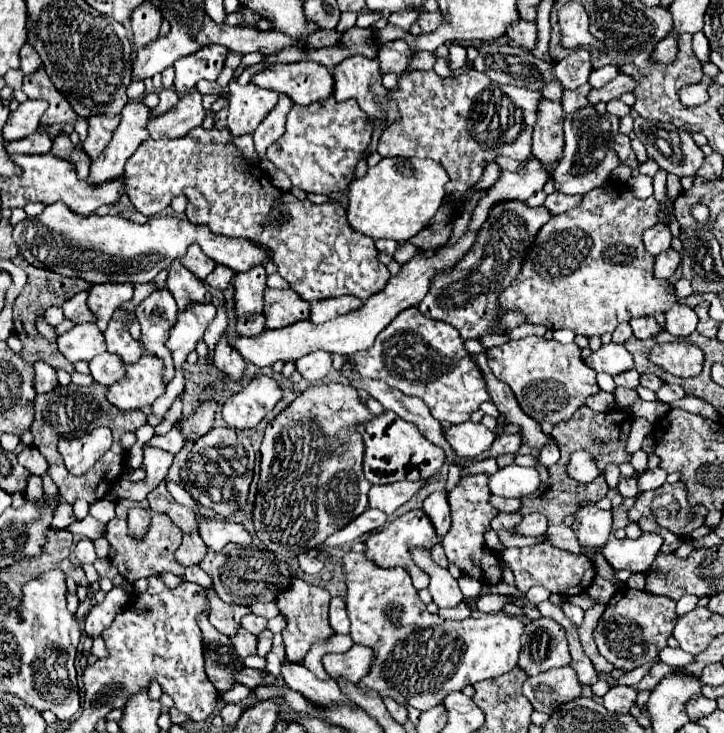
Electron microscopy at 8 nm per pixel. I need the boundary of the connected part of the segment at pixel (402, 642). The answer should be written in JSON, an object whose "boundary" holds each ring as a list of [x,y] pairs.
{"boundary":[[[347,552],[343,556],[343,572],[345,572],[345,582],[347,582],[347,598],[345,598],[345,604],[347,604],[347,614],[349,614],[349,620],[351,620],[351,632],[349,636],[353,638],[353,644],[363,644],[363,646],[369,646],[373,650],[373,666],[369,668],[369,674],[365,674],[365,678],[361,678],[361,684],[375,690],[381,698],[393,698],[397,704],[401,706],[413,706],[417,708],[419,712],[425,712],[425,710],[431,710],[433,706],[441,704],[445,700],[447,694],[455,692],[455,690],[463,690],[465,686],[469,684],[475,684],[475,682],[483,682],[483,680],[489,680],[489,678],[495,678],[495,676],[501,676],[509,670],[513,670],[517,666],[517,656],[519,656],[519,650],[521,650],[521,634],[523,634],[523,622],[511,614],[505,614],[505,612],[497,612],[497,614],[481,614],[477,618],[469,618],[469,620],[463,620],[463,622],[455,622],[455,620],[443,620],[439,614],[431,614],[427,610],[427,606],[421,602],[417,590],[413,588],[411,584],[411,578],[409,574],[403,570],[403,568],[381,568],[377,566],[375,562],[369,562],[363,552]]]}

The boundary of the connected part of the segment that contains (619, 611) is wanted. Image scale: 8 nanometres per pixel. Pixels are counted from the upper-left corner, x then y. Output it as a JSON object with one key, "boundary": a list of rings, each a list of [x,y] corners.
{"boundary":[[[623,586],[623,588],[617,588],[613,598],[607,602],[607,608],[601,614],[601,622],[597,624],[593,632],[593,638],[595,638],[597,650],[609,664],[613,664],[619,670],[629,672],[657,658],[657,654],[667,646],[667,638],[673,634],[675,624],[677,624],[677,614],[675,614],[675,602],[671,598],[653,596],[645,590],[633,590],[629,586]]]}

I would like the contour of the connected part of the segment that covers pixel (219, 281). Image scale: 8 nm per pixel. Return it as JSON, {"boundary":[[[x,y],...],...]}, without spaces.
{"boundary":[[[215,266],[215,270],[209,274],[209,278],[205,278],[205,284],[217,290],[225,290],[231,284],[233,278],[233,270],[229,270],[227,266]]]}

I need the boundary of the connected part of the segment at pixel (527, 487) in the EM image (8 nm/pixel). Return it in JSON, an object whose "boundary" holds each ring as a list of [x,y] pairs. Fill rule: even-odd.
{"boundary":[[[509,464],[499,468],[495,474],[489,474],[489,490],[495,496],[503,498],[521,498],[533,494],[539,488],[539,472],[535,468],[525,468]]]}

